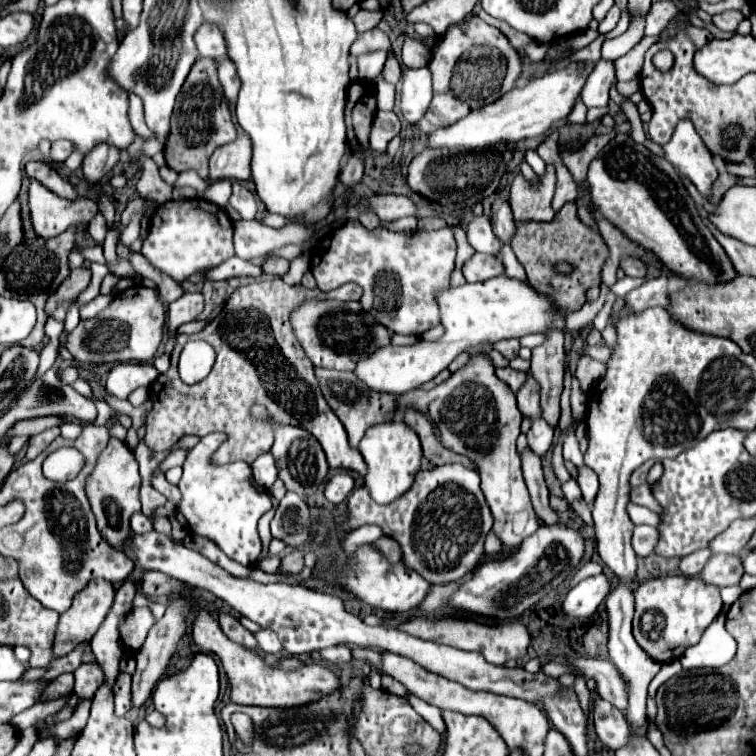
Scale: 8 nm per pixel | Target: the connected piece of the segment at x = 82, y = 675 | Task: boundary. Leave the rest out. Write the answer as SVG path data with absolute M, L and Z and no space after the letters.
M81 665L79 669L75 669L75 693L81 699L91 699L93 691L97 691L97 687L103 683L103 671L97 665Z

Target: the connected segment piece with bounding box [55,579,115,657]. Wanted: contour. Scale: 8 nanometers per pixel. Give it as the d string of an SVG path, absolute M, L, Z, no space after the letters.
M93 579L85 591L77 593L73 605L59 617L55 651L59 657L73 651L77 645L91 641L95 631L105 621L109 607L115 601L115 587L105 579Z

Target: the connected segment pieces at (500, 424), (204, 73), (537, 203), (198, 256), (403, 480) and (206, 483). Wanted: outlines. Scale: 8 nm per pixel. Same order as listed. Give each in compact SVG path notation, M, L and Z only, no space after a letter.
M473 357L467 367L455 371L451 379L431 391L417 389L411 391L411 395L401 395L399 411L403 411L407 405L413 405L431 419L443 447L469 457L477 465L481 489L495 517L493 531L503 545L517 547L525 537L539 529L539 519L533 511L531 497L521 475L521 457L515 451L523 417L517 409L513 391L509 391L509 387L497 379L495 367L487 357Z
M197 59L193 65L193 71L189 73L189 79L181 87L181 93L177 95L175 111L171 117L171 133L165 147L165 161L167 167L183 173L183 171L197 171L203 179L209 179L209 155L225 143L231 143L237 137L235 125L231 121L231 113L227 107L227 99L221 91L221 85L217 81L217 69L213 59Z
M547 165L547 173L539 181L539 187L533 187L525 181L523 175L517 175L511 183L509 203L517 223L551 221L555 217L551 209L551 199L555 191L555 169Z
M203 199L167 201L157 205L149 223L149 237L143 243L141 255L161 273L169 275L173 281L183 283L199 271L209 271L219 267L223 261L235 255L233 251L233 221L227 211L215 203Z
M393 421L393 423L371 427L361 439L359 451L367 463L367 473L363 475L365 487L369 489L373 501L379 505L389 505L401 495L405 495L411 489L415 475L421 469L423 451L421 451L419 437L403 421Z
M209 433L207 437L203 437L193 449L187 451L185 463L183 463L183 477L179 481L179 489L183 493L183 499L179 503L179 511L185 515L187 519L187 527L191 533L195 535L203 535L211 541L215 541L219 545L219 549L233 561L241 563L241 565L253 565L261 553L261 539L257 533L257 521L271 509L271 501L269 495L265 493L263 487L259 487L259 483L253 479L251 467L243 461L237 463L227 463L227 465L215 465L211 461L213 453L227 441L225 433Z

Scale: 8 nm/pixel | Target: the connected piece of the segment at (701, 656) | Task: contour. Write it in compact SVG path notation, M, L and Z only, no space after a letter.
M717 615L717 619L705 629L701 641L685 651L679 659L683 669L717 669L727 665L737 651L737 643L731 633L725 629L725 615Z

